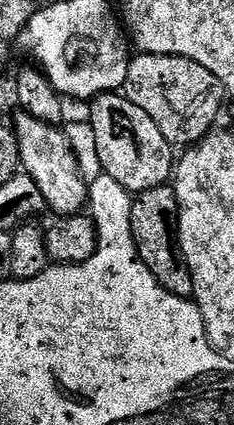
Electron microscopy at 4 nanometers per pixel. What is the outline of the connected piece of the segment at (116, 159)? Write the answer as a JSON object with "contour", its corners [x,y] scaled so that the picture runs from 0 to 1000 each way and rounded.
{"contour":[[[462,219],[419,226],[385,252],[380,287],[415,322],[415,360],[449,409],[483,426],[517,426],[543,449],[590,454],[701,438],[735,419],[756,384],[756,365],[731,358],[739,341],[603,247],[568,247],[538,221]]]}

